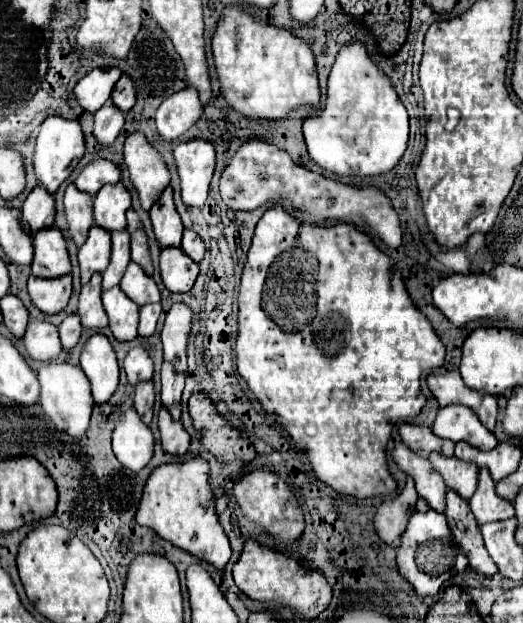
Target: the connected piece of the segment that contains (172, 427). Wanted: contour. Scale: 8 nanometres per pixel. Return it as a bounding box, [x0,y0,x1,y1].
[158,408,190,456]

